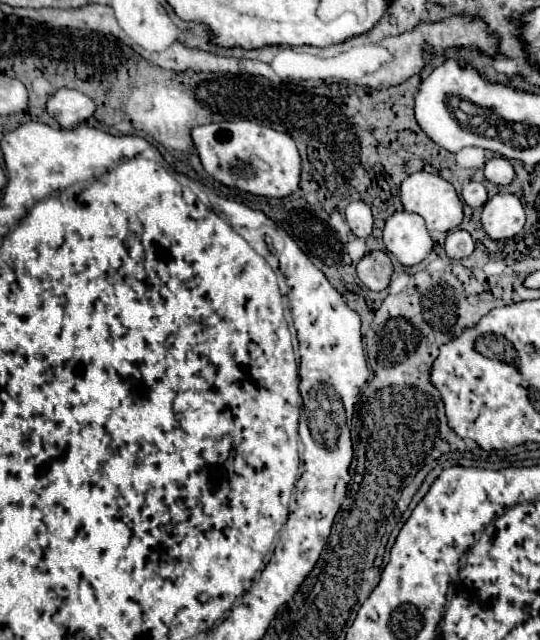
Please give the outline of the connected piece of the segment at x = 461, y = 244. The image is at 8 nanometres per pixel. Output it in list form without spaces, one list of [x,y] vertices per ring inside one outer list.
[[[455,229],[447,235],[445,239],[445,251],[451,259],[463,259],[463,257],[469,257],[475,249],[475,241],[473,237],[463,231],[463,229]]]

